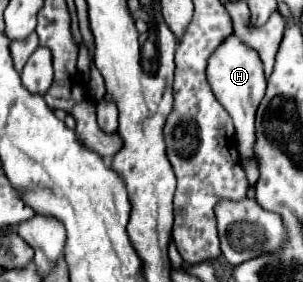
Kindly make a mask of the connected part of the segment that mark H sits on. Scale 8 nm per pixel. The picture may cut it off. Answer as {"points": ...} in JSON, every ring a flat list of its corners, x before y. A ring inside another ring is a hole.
{"points":[[229,35,209,57,207,65,207,81,211,85,213,95,217,101,225,107,225,111,231,115,235,125,235,137,237,147,243,157,253,157,253,141,255,141,255,113,263,99,265,89,265,77,263,77,263,65,259,55,249,49,237,35]]}

